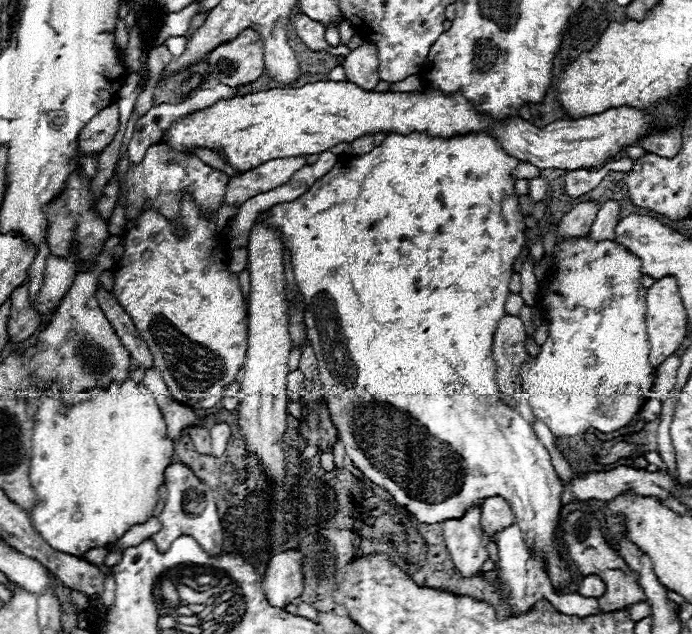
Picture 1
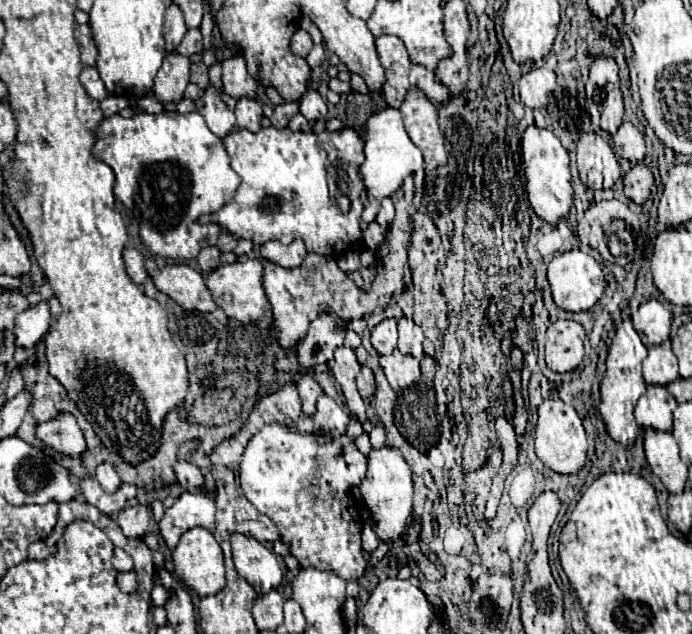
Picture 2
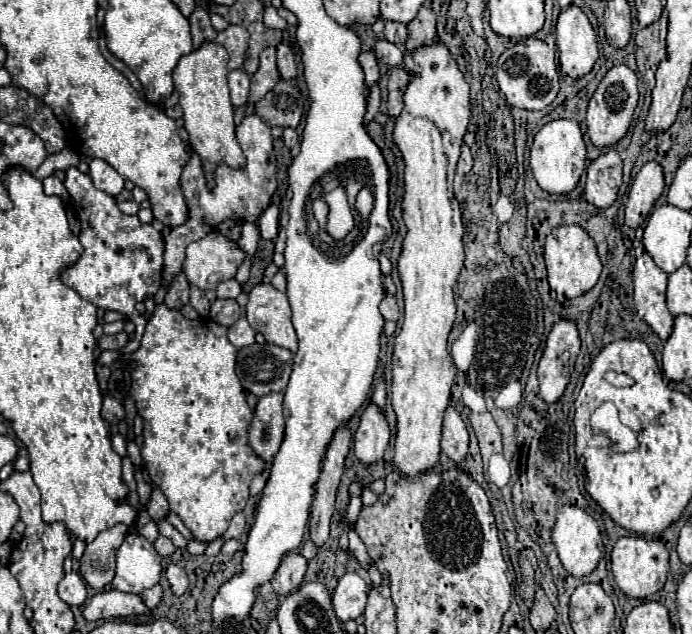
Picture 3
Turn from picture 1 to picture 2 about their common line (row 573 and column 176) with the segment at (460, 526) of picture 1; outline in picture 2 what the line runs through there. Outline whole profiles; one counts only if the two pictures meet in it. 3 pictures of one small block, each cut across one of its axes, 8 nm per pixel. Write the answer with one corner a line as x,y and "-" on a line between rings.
178,460
172,468
174,468
174,474
176,474
176,482
180,484
182,490
194,492
194,490
202,488
204,476
202,476
202,472
198,470
198,466
194,466
194,464
190,464
190,462
184,462
184,460

